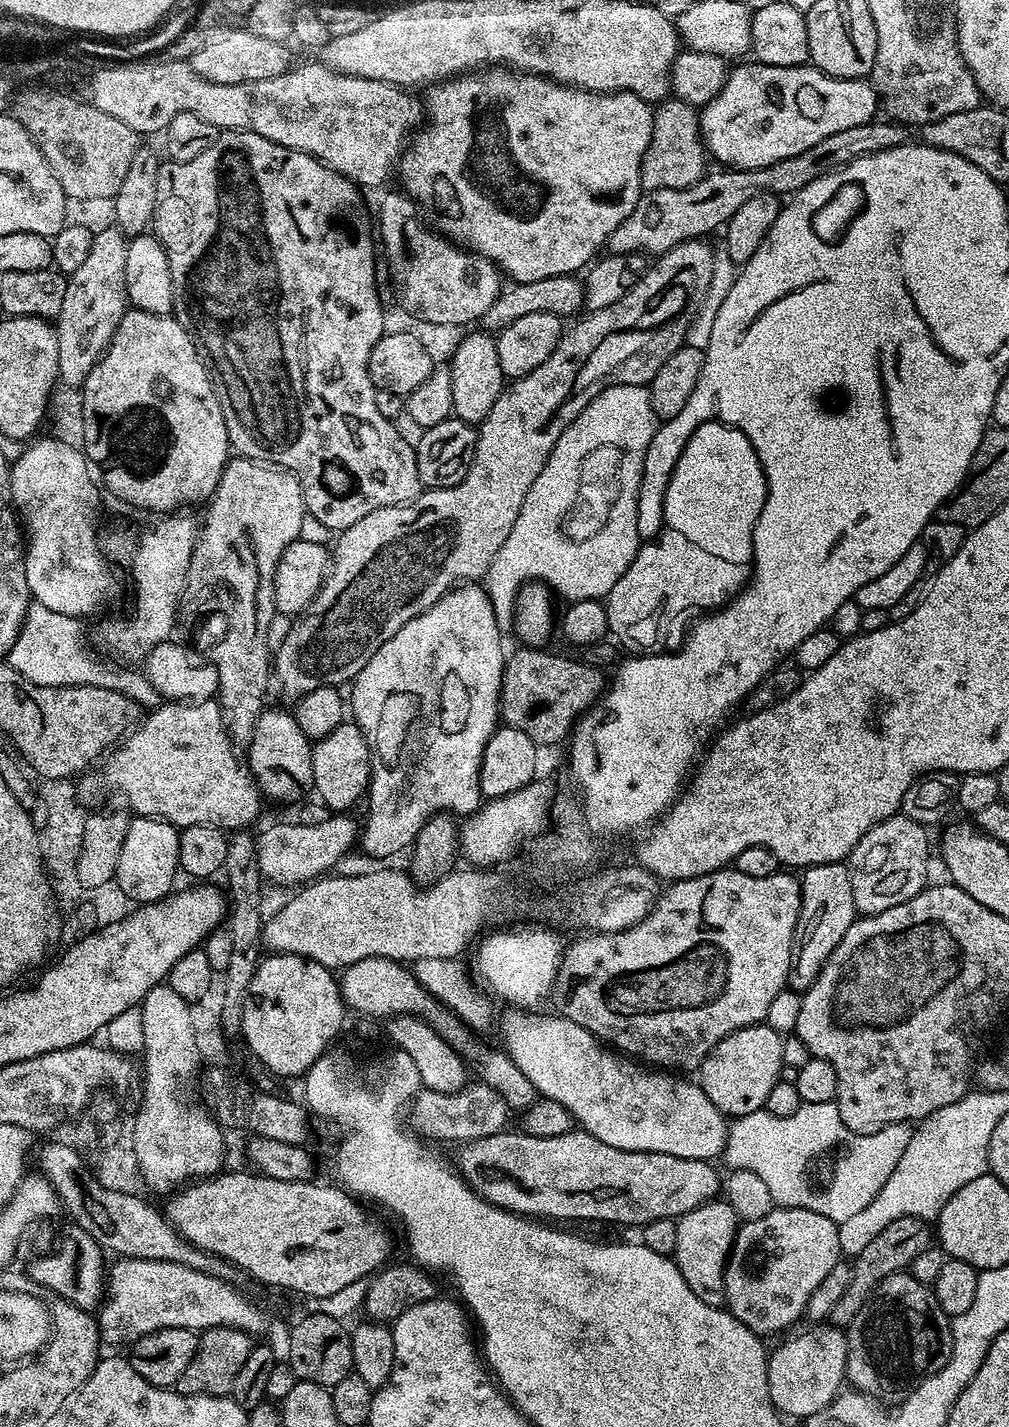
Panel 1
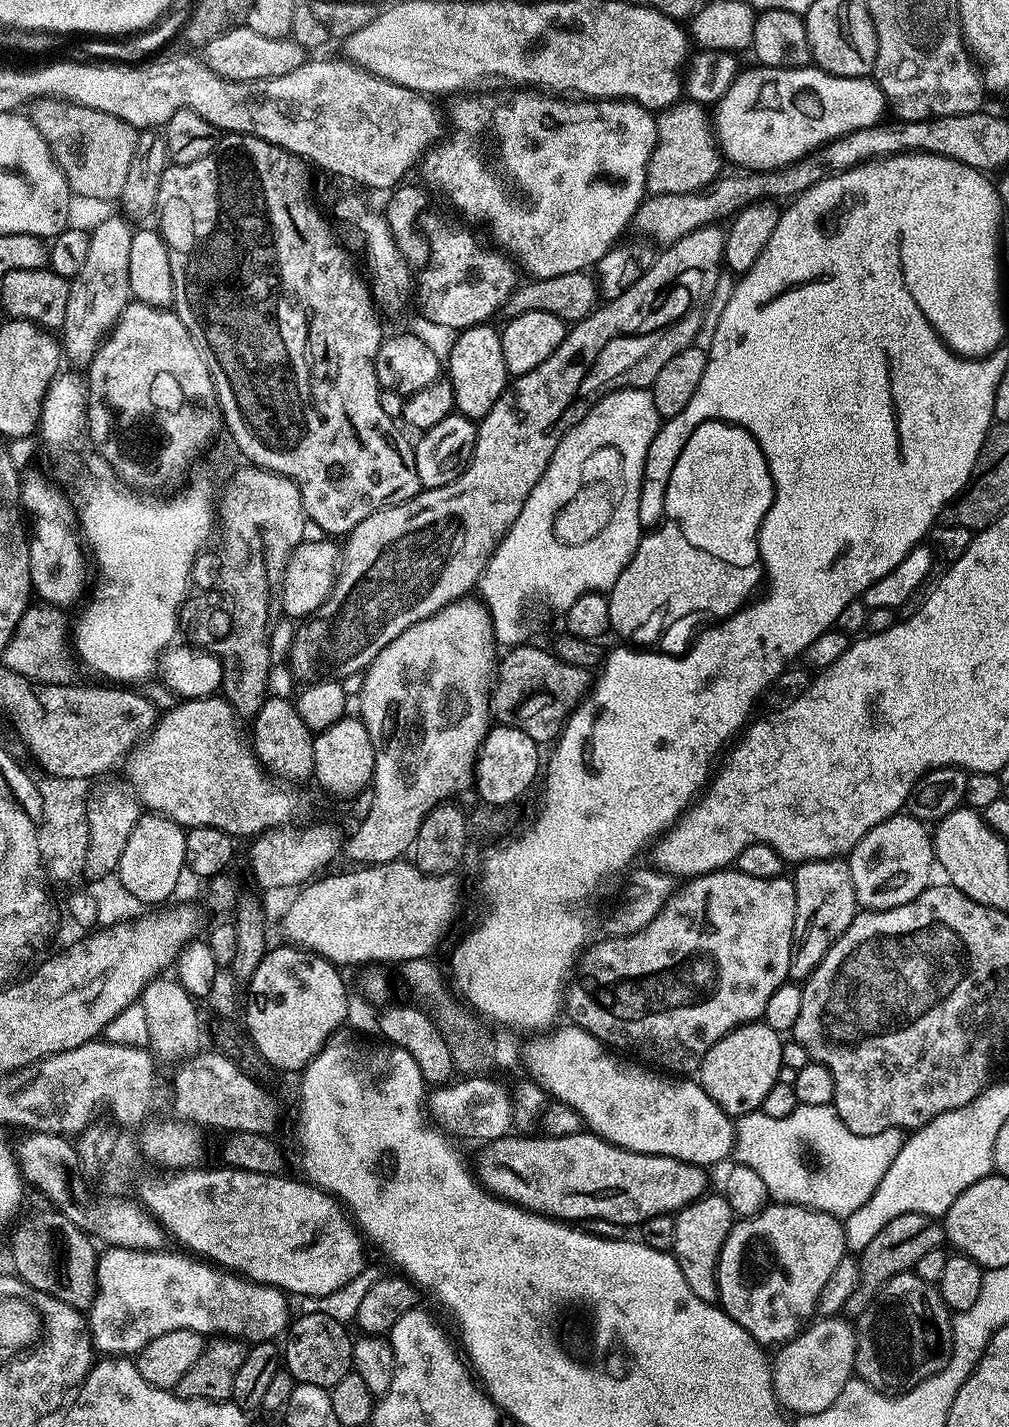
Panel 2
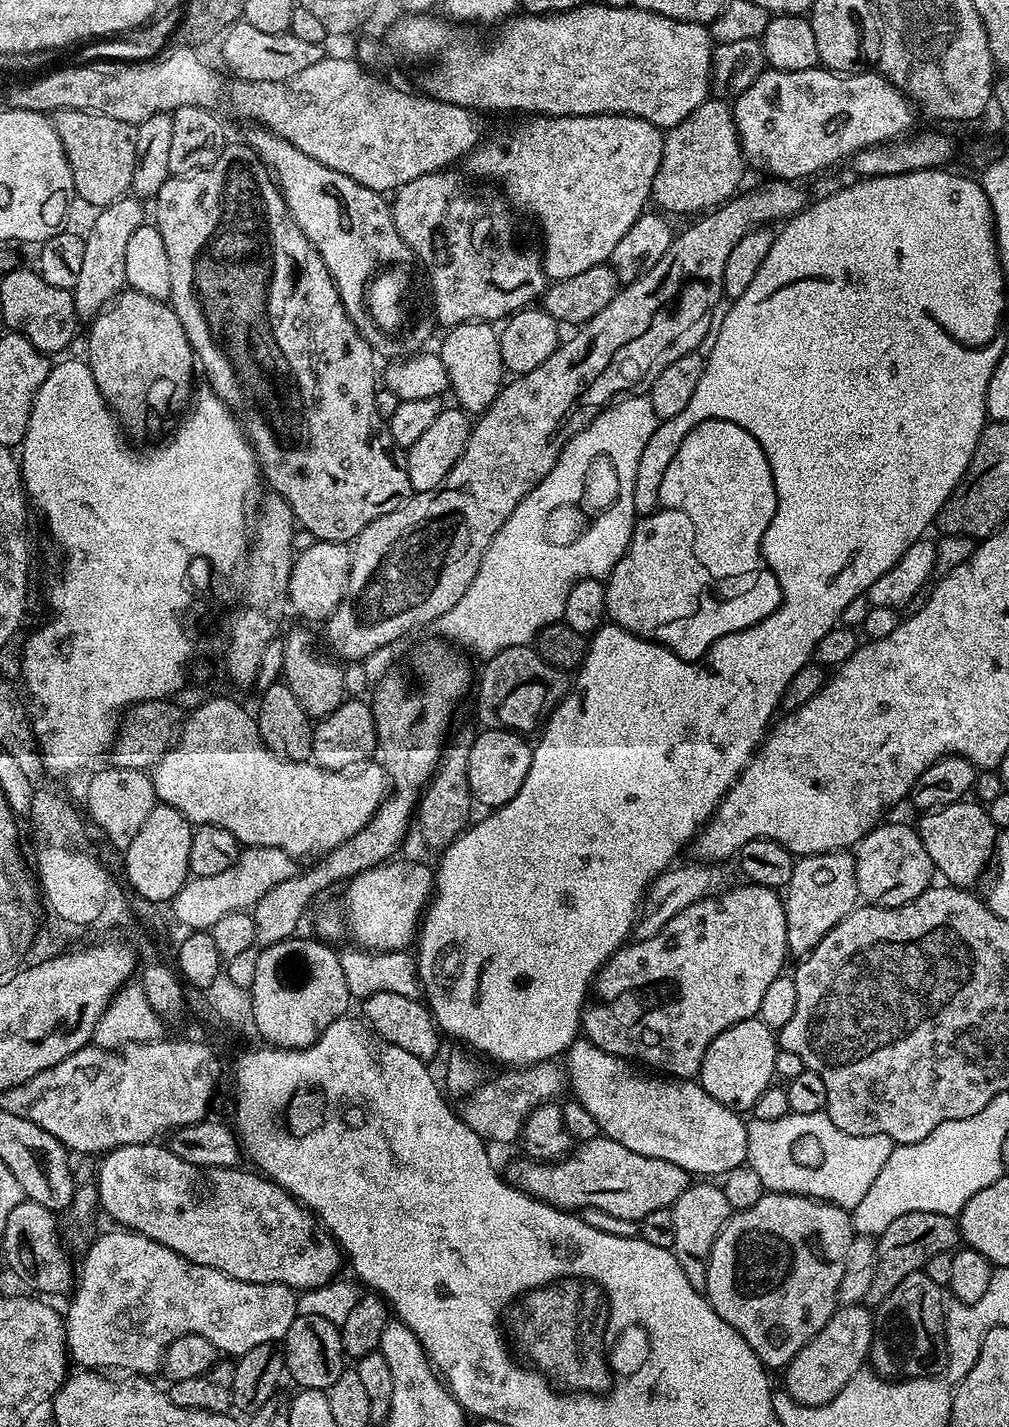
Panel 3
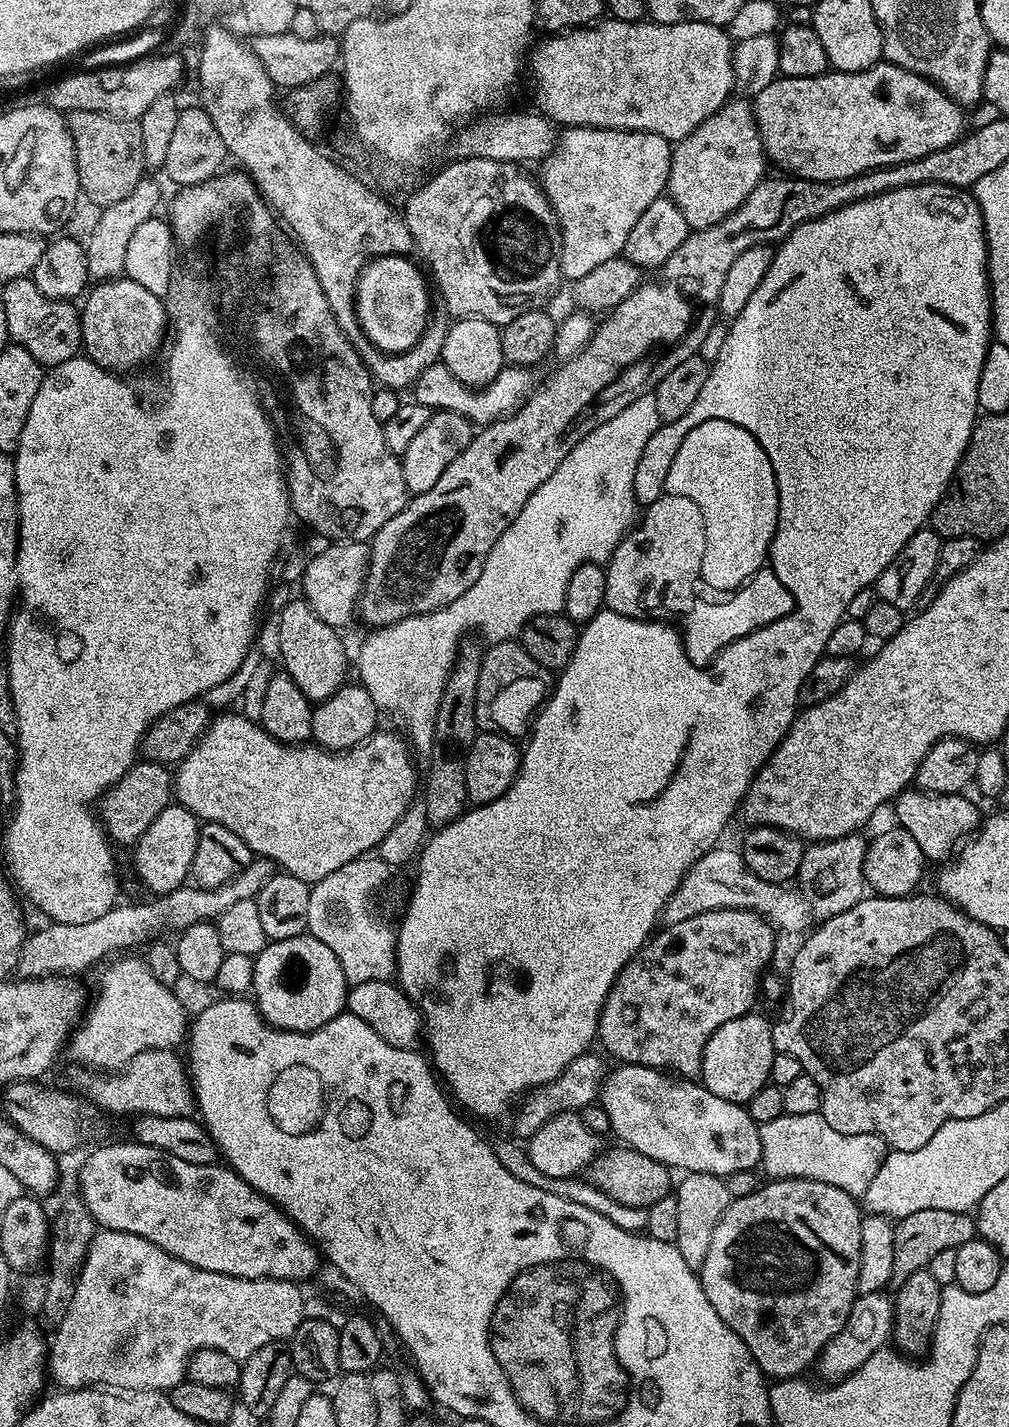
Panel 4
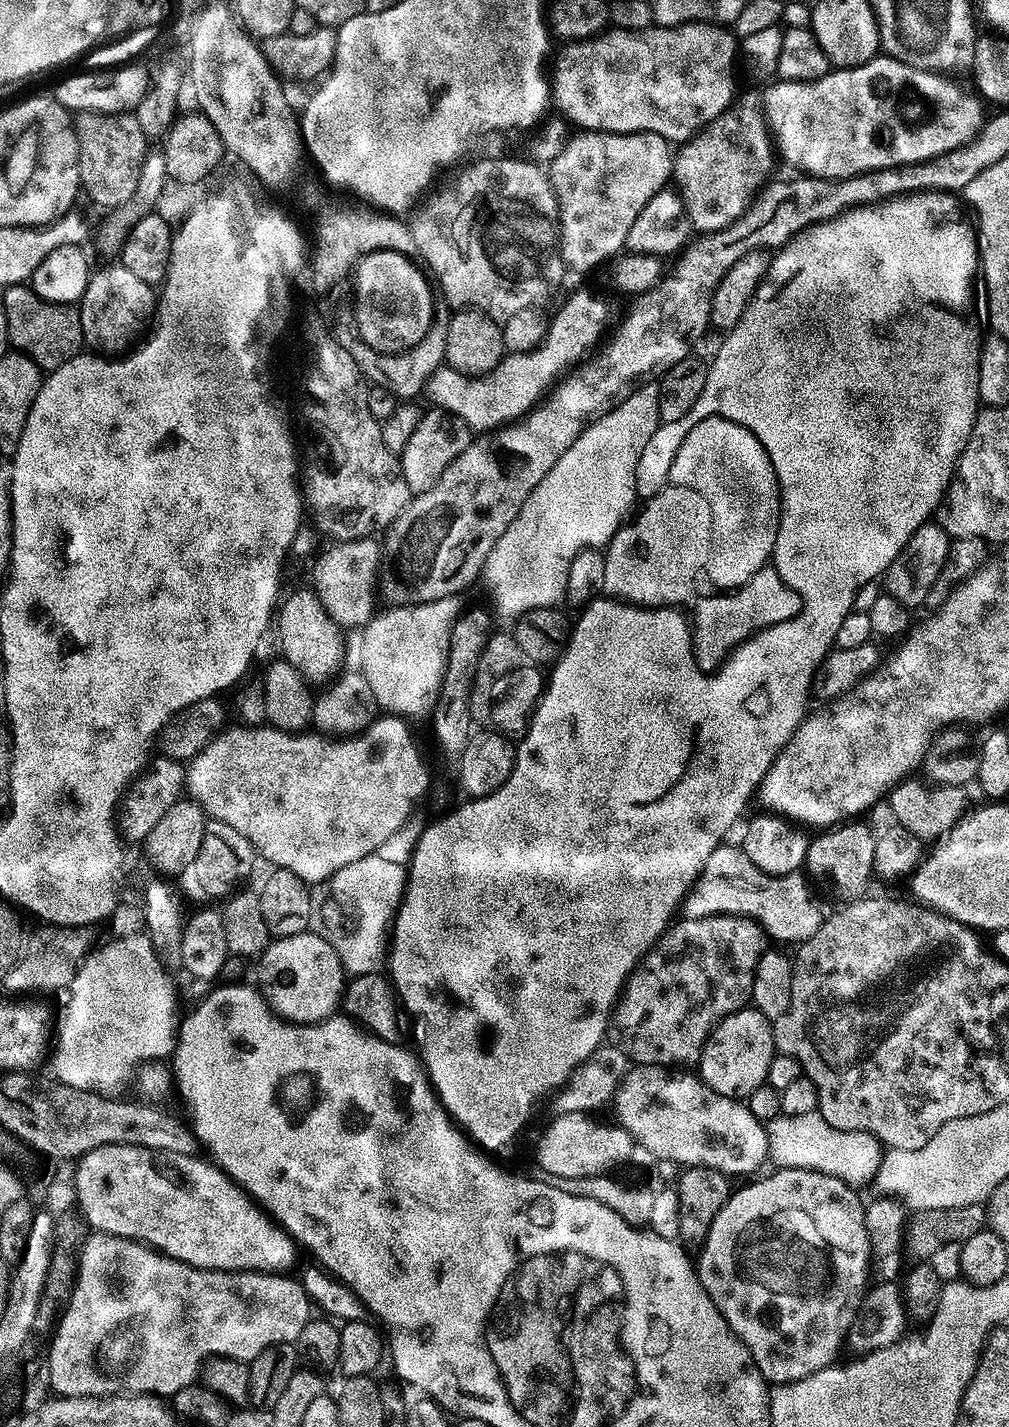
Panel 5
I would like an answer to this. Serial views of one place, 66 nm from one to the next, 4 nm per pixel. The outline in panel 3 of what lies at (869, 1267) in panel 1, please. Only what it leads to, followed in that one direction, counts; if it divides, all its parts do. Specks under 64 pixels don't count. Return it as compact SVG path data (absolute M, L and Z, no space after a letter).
M911 1212L894 1218L890 1226L876 1240L876 1273L863 1303L868 1306L880 1304L902 1282L902 1278L921 1271L934 1258L934 1254L952 1252L961 1243L960 1225L953 1217L933 1212Z

